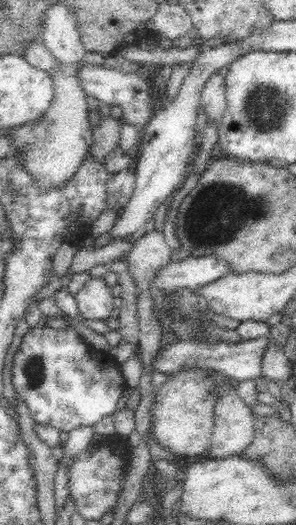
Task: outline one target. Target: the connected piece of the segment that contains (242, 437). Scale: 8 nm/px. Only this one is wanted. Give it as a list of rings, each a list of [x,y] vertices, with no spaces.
[[[228,384],[219,386],[214,411],[209,456],[215,459],[239,456],[253,442],[255,414]]]

